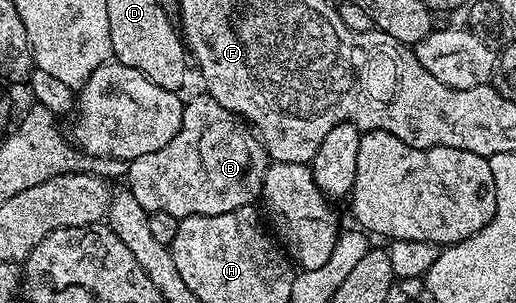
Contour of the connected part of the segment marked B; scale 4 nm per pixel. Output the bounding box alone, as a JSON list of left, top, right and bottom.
[127,94,271,218]

